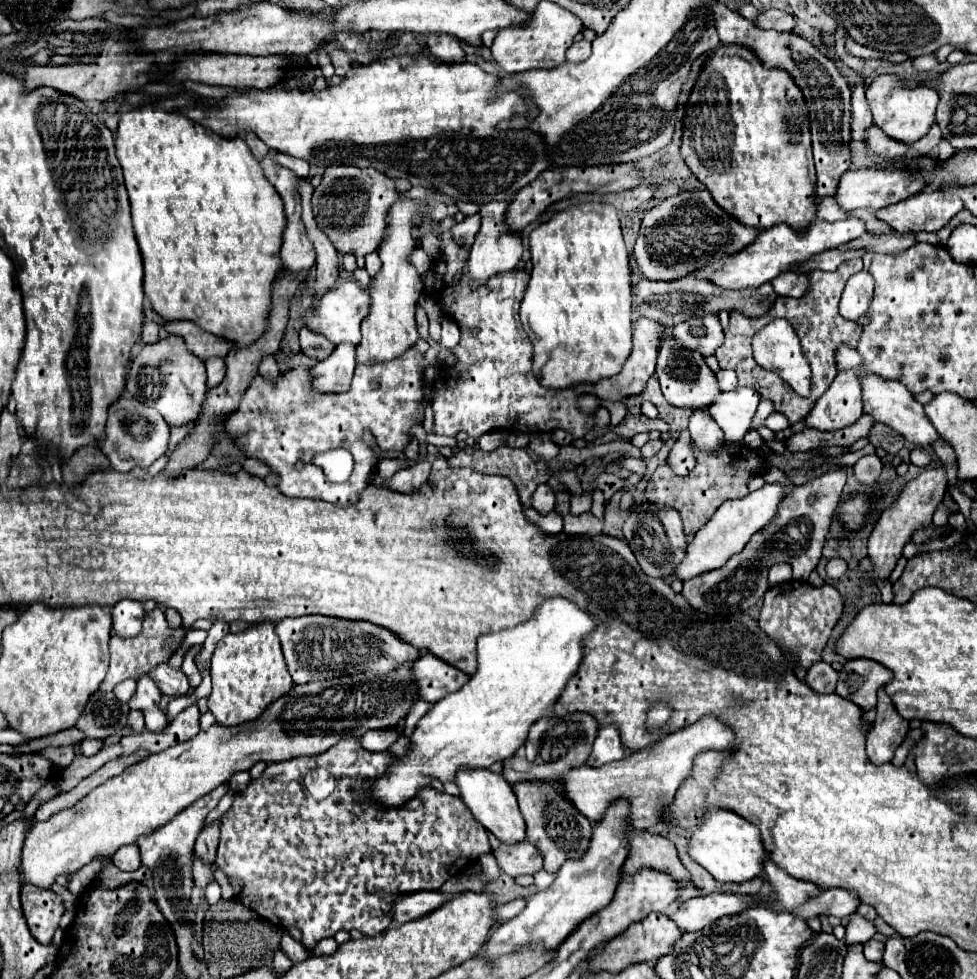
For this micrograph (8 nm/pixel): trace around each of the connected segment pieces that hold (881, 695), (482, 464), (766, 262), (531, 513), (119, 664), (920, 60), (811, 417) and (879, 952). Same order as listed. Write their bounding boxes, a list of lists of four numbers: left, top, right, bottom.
[[866,691,908,765],[448,447,550,507],[710,217,866,289],[524,509,562,531],[100,607,188,691],[912,55,940,73],[806,371,862,431],[864,939,884,961]]

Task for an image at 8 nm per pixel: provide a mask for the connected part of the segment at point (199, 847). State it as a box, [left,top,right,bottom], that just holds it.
[194,821,218,865]

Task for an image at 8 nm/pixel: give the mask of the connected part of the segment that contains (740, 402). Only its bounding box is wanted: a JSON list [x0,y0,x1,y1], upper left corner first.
[710,387,760,445]

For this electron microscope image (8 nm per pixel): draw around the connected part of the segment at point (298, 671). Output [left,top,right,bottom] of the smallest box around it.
[274,615,418,683]

